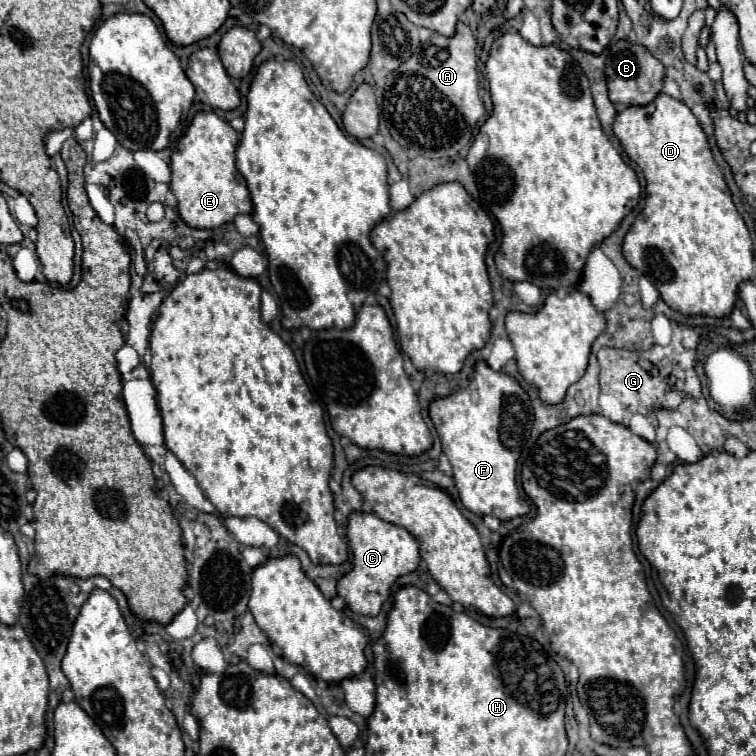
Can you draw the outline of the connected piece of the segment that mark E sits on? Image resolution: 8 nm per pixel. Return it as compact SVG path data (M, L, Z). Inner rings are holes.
M196 112L170 156L170 190L176 196L180 218L192 228L218 228L236 214L250 214L252 200L242 174L234 164L238 132L214 112Z

